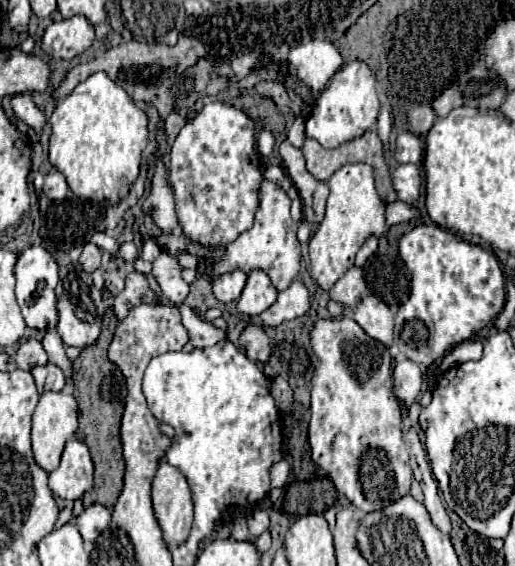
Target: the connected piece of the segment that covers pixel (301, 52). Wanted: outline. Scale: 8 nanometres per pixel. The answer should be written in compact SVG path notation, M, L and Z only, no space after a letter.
M309 41L307 45L293 47L289 51L289 71L301 79L305 87L309 87L313 93L323 91L325 83L335 75L335 71L341 67L341 55L339 51L329 45L327 41Z

